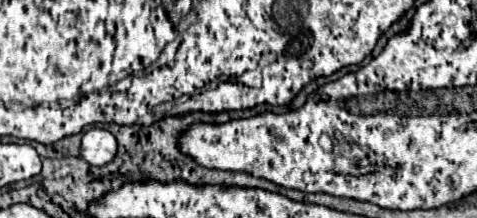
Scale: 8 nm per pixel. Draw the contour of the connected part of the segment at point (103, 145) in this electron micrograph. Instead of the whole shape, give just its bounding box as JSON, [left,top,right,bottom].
[81,129,117,167]

